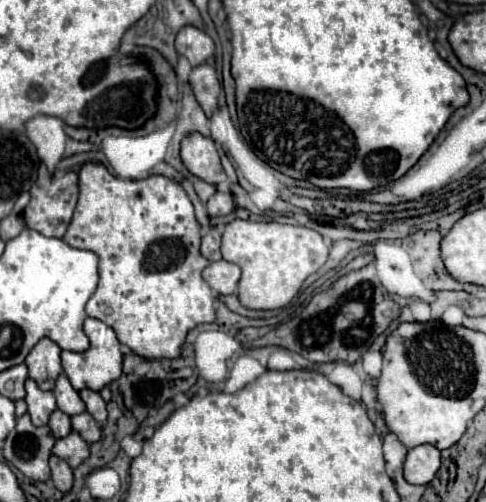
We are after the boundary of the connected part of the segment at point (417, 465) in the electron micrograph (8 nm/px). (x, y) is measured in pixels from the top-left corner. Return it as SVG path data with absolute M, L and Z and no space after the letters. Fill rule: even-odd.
M430 444L408 450L404 462L404 478L410 484L430 484L440 470L440 450Z

